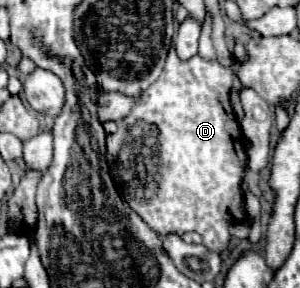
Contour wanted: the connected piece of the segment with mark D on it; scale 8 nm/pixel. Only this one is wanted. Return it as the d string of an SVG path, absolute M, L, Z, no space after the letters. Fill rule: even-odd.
M171 49L161 77L143 91L141 101L119 123L119 129L127 129L135 121L151 121L155 125L155 141L159 141L159 185L155 185L155 197L143 201L143 197L131 197L123 189L123 201L159 235L181 237L187 231L197 231L203 237L203 245L215 253L229 247L229 225L247 219L241 191L247 165L245 137L229 101L237 69L239 61L223 67L199 55L181 61Z

